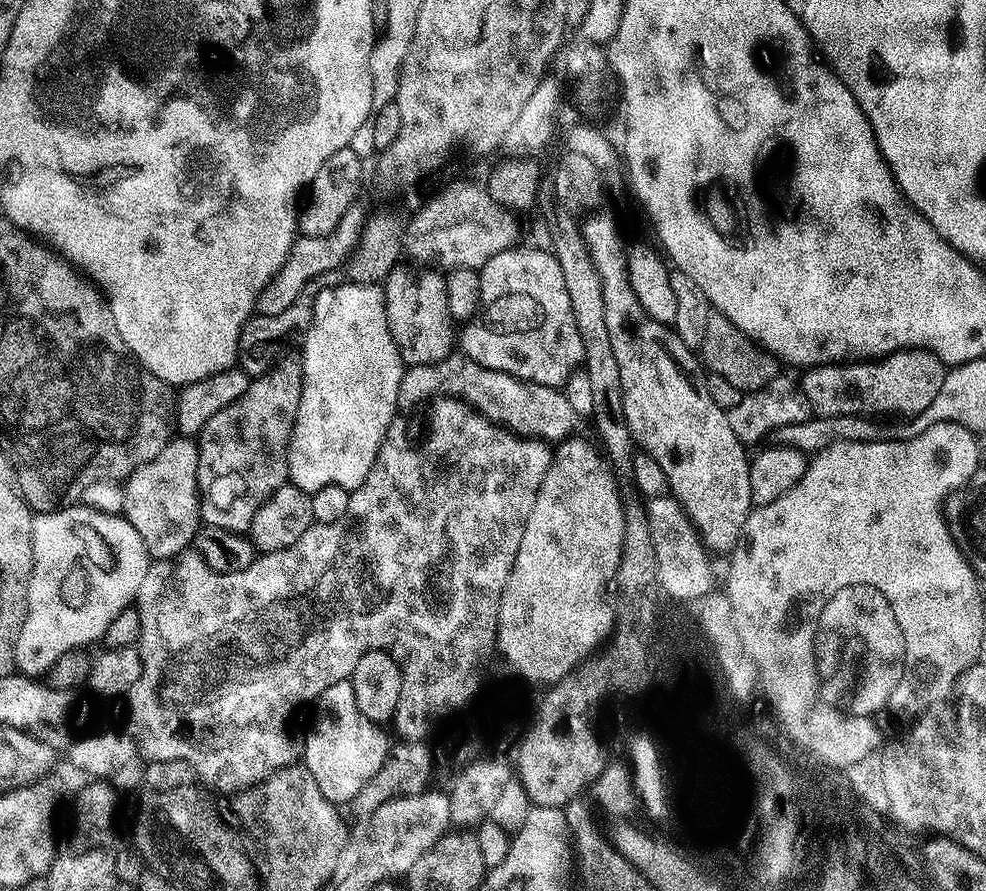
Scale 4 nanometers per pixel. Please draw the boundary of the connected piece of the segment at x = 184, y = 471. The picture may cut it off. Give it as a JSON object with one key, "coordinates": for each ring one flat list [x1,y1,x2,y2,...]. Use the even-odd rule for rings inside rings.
{"coordinates":[[172,438,167,446,158,450,158,458,150,458,138,470,128,475,124,485,123,517,138,530,138,538,146,546,149,557,153,561,170,560,180,555,195,541,196,533,201,527,200,491,198,490,198,444,192,438]]}

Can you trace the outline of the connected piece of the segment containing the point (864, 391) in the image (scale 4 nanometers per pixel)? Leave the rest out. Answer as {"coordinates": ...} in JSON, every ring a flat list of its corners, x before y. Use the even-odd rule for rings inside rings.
{"coordinates":[[907,348,892,352,880,360,850,364,823,364,807,369,799,377,800,389,806,394,813,413,826,418,867,416,869,418,911,418,922,414,942,390,946,366,933,352]]}

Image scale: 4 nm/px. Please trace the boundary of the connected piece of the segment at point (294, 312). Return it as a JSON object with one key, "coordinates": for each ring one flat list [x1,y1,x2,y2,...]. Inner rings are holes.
{"coordinates":[[326,270,326,274,318,274,314,282,306,282,306,286,282,314,270,314,261,316,253,314,242,326,240,337,238,338,238,350,236,351,236,364,245,372,249,378,255,378,266,374,276,365,276,361,289,351,292,343,303,341,308,332,308,327,312,324,312,315,314,314,314,302,322,290,333,288,339,284,345,283,346,276,341,270]]}

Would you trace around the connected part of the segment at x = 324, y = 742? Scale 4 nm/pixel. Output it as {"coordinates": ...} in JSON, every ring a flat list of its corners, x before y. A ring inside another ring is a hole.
{"coordinates":[[351,679,334,682,334,686,330,686,321,694,318,707,320,707,320,713,317,714,316,721,313,722,312,729,304,740,304,748,302,744,302,756,304,752,302,767,316,783,316,789,331,804,344,806,372,781,374,774,378,774,378,770,386,763,390,755,390,739,388,740,383,727,372,724,370,718,366,718,362,710,358,710]]}

